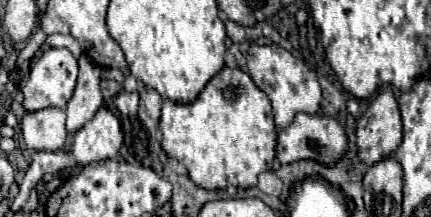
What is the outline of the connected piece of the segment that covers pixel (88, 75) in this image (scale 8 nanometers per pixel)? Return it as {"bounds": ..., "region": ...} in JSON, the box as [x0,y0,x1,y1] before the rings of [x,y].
{"bounds":[67,56,103,134],"region":[[[87,56],[79,58],[79,80],[73,92],[73,98],[67,104],[67,132],[73,134],[77,128],[83,128],[97,108],[103,104],[103,94],[99,88],[101,68],[91,62]]]}

